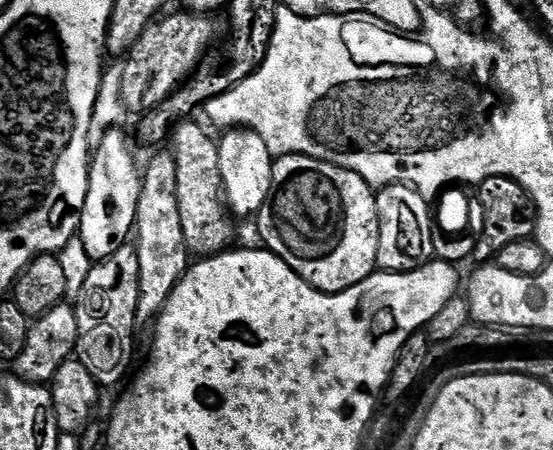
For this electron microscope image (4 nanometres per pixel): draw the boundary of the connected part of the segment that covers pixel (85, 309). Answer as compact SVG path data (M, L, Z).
M131 244L122 246L110 259L91 266L74 300L78 319L78 343L74 357L80 361L100 387L116 385L128 373L132 344L136 341L138 311L138 255Z

